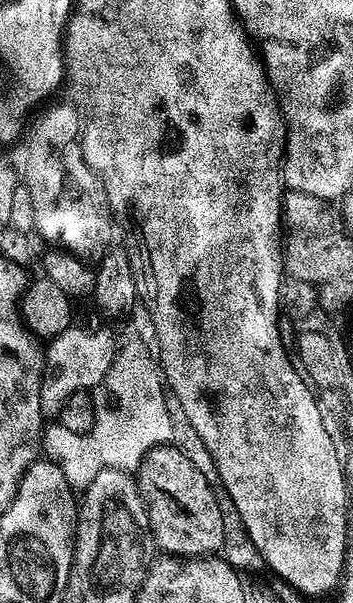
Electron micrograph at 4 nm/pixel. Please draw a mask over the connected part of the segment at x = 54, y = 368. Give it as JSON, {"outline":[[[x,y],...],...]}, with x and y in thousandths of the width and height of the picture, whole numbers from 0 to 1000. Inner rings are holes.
{"outline":[[[207,542],[133,567],[125,589],[125,620],[113,630],[113,690],[125,695],[167,693],[176,668],[235,645],[261,648],[300,622],[323,587],[317,559],[306,552],[246,552]]]}

